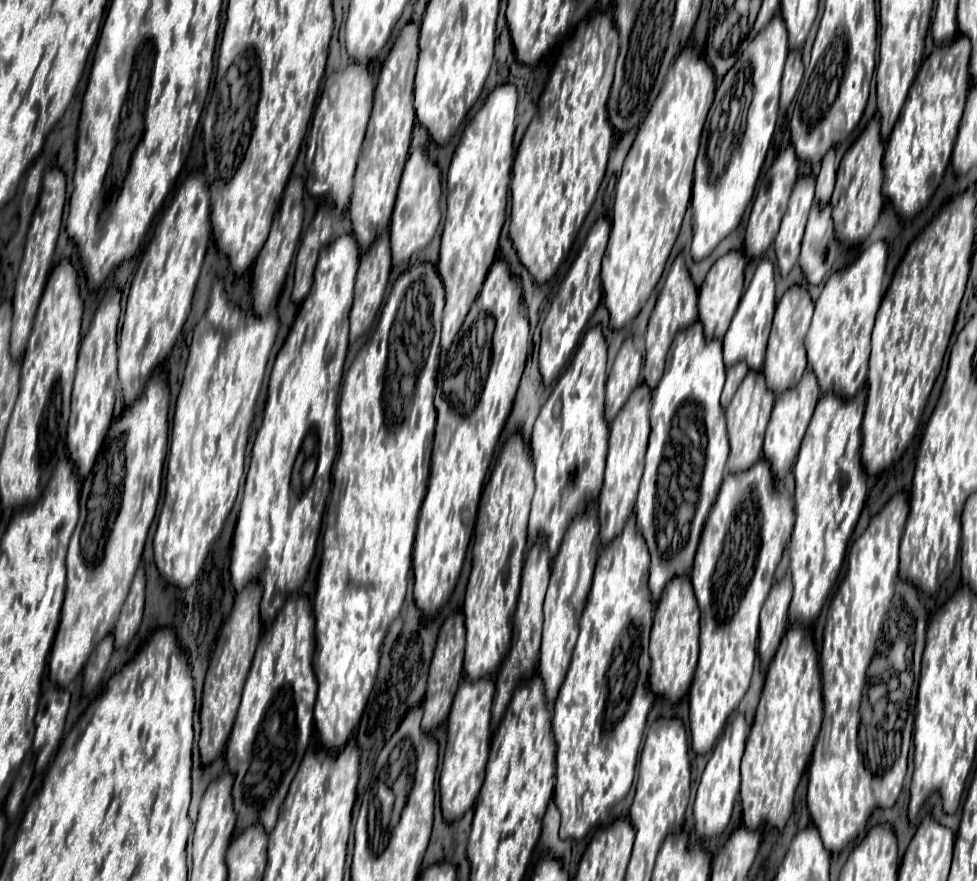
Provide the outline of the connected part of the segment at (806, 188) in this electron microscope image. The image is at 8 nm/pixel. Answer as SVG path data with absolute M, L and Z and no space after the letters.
M806 173L798 177L792 189L788 209L782 217L780 231L774 239L774 251L782 277L788 275L788 271L792 269L792 265L800 255L800 241L812 203L814 203L814 175Z

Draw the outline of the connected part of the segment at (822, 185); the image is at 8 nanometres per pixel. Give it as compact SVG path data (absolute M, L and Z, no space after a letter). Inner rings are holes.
M830 149L824 155L824 161L820 165L820 173L816 177L816 201L820 205L826 205L830 201L834 181L836 181L836 161L834 161L834 149Z

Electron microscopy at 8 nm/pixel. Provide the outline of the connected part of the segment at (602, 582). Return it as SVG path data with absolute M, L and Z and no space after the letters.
M628 517L622 533L604 547L598 569L594 571L592 591L580 617L580 635L572 653L572 663L554 703L552 731L558 747L554 801L562 813L560 835L564 839L582 839L600 817L608 817L610 805L626 797L634 781L646 715L652 705L652 693L646 687L650 669L648 637L654 615L654 603L648 591L648 565L650 555L644 537L638 533L634 517Z

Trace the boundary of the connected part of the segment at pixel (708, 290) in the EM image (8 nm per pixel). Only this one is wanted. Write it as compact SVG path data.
M728 251L722 255L708 271L702 287L700 287L700 301L698 301L698 317L704 325L704 335L708 339L722 339L732 315L736 313L738 301L742 297L744 289L744 267L746 267L746 255L742 251Z

